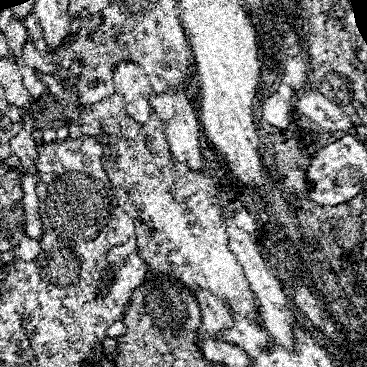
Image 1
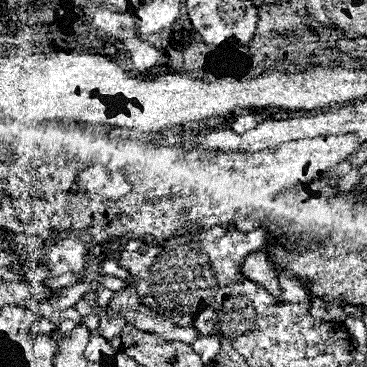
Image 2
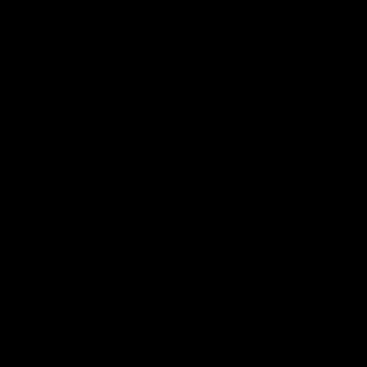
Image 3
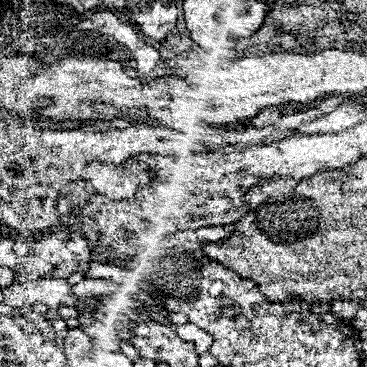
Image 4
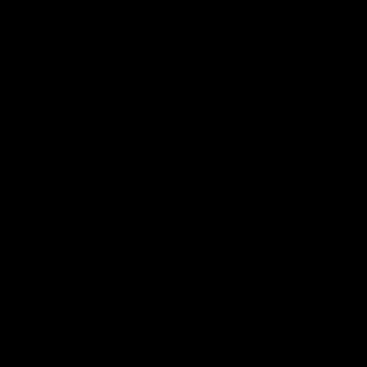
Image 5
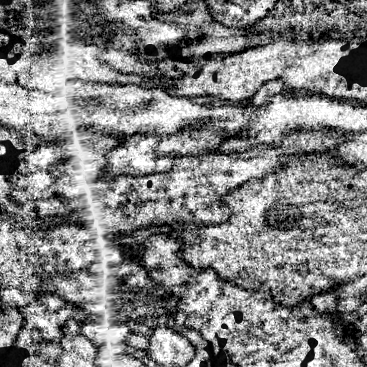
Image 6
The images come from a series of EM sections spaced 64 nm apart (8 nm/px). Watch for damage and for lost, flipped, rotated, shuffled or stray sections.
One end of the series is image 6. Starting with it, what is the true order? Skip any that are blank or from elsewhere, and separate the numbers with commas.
6, 4, 2, 1

